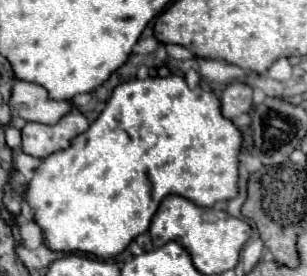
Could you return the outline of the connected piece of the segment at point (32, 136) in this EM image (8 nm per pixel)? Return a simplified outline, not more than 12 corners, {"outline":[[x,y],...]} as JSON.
{"outline":[[79,111],[56,125],[26,123],[22,151],[44,159],[88,129]]}

